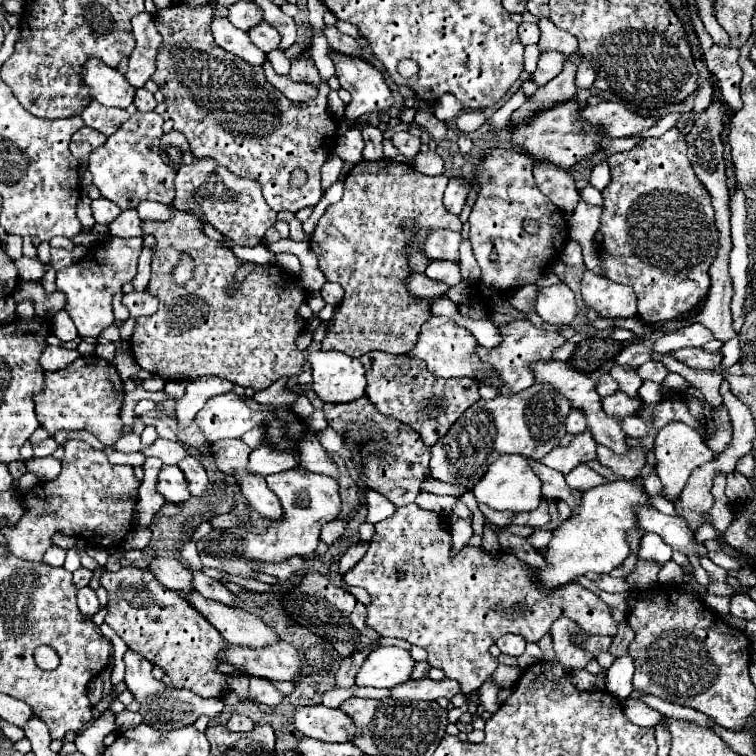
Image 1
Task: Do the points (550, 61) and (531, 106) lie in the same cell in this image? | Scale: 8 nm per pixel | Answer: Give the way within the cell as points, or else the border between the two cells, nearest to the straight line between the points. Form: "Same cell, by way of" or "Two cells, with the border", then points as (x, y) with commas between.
Two cells, with the border (538, 86), (546, 86), (551, 80), (554, 80), (554, 77), (557, 77), (563, 71), (563, 64), (565, 63), (566, 59)

